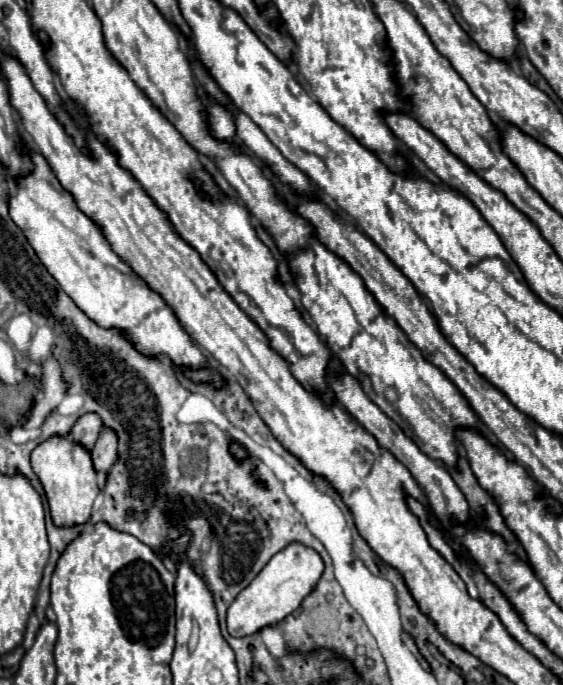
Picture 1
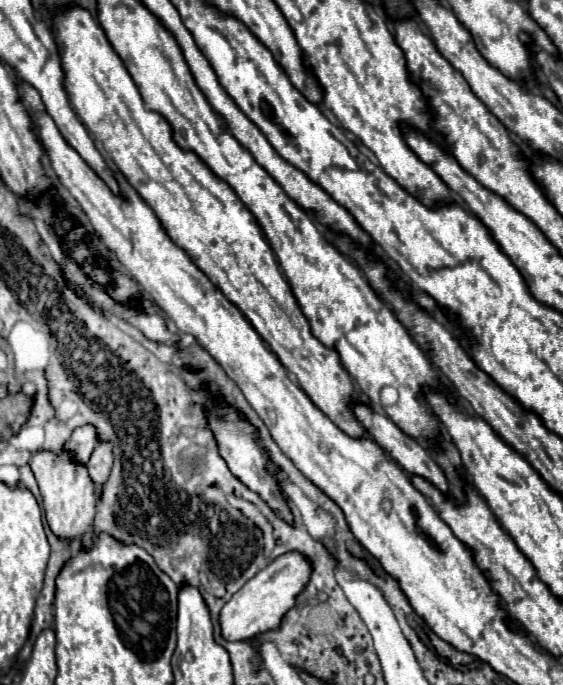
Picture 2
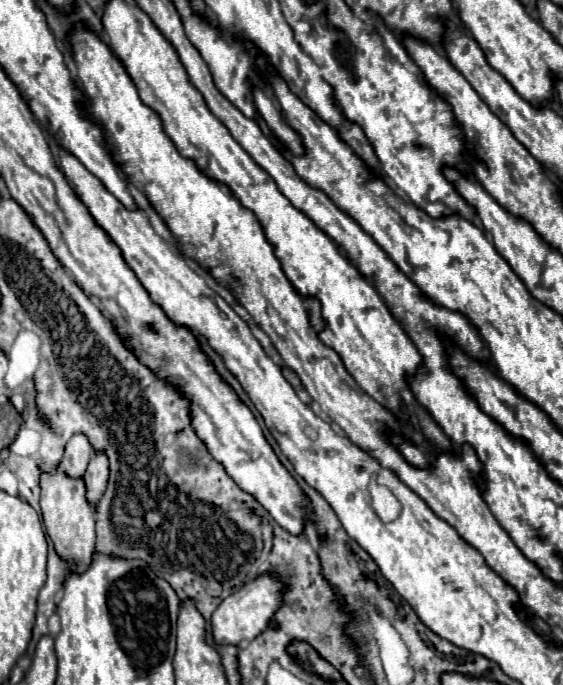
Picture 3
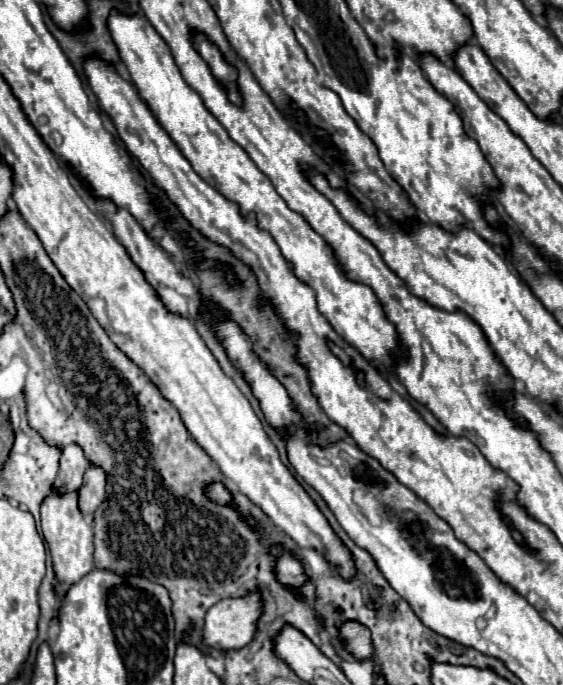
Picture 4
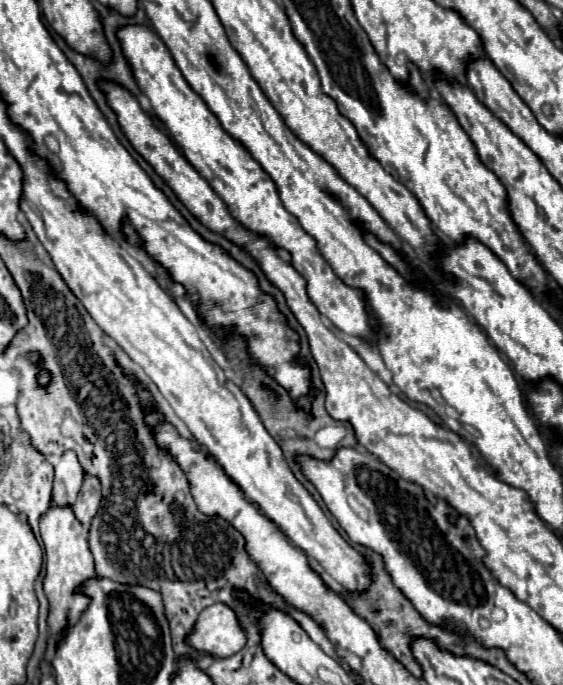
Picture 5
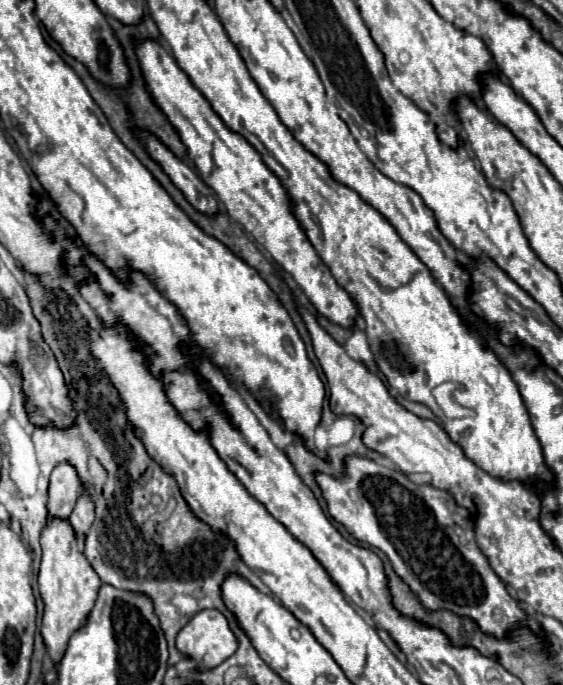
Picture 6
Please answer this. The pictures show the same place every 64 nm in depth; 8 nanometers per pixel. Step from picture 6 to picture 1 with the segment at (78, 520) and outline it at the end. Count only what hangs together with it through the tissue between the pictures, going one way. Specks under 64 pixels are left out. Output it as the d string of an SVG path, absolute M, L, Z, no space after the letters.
M102 428L96 446L92 448L92 466L98 474L108 474L116 462L116 434L110 428Z

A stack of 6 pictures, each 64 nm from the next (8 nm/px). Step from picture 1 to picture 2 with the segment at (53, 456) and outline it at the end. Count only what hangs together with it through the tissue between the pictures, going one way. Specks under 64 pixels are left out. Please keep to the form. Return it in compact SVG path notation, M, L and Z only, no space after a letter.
M36 452L32 456L32 472L38 480L40 494L42 494L42 506L46 514L46 522L54 536L60 536L62 540L78 540L84 550L92 548L94 544L94 514L96 514L96 494L92 480L88 476L86 466L76 464L74 456L68 452Z

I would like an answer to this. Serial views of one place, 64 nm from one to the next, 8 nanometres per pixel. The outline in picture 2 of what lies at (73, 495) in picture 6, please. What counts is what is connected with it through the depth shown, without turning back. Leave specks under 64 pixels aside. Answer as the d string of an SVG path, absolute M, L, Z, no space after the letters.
M82 426L72 432L72 436L64 444L64 448L68 448L68 452L76 452L76 456L80 456L80 460L84 460L84 464L86 464L96 444L98 444L98 438L94 432L94 426Z

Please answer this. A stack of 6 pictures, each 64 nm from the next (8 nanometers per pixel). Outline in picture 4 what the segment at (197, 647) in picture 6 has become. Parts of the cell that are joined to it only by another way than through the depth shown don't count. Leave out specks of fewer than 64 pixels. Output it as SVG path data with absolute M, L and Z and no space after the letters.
M248 594L246 598L238 600L220 600L204 616L202 642L222 652L244 648L256 632L256 620L260 612L262 606L258 594Z

